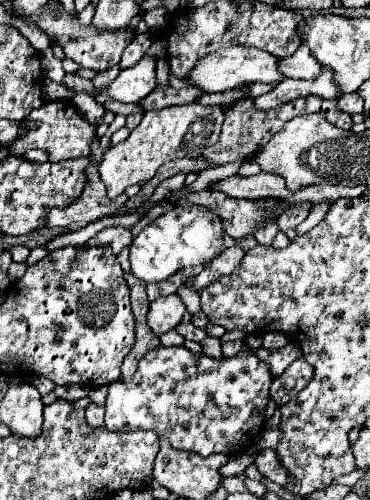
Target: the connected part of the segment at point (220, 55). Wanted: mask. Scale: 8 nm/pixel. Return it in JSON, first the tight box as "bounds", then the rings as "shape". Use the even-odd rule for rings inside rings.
{"bounds":[185,46,285,92],"shape":[[[235,46],[235,48],[215,50],[213,54],[207,54],[205,58],[201,58],[201,62],[197,62],[197,66],[193,66],[193,72],[189,72],[185,76],[185,80],[189,82],[189,86],[195,86],[203,92],[225,92],[225,90],[233,90],[245,82],[273,84],[273,82],[281,82],[285,78],[277,70],[277,62],[279,62],[279,58],[267,54],[265,50]]]}

